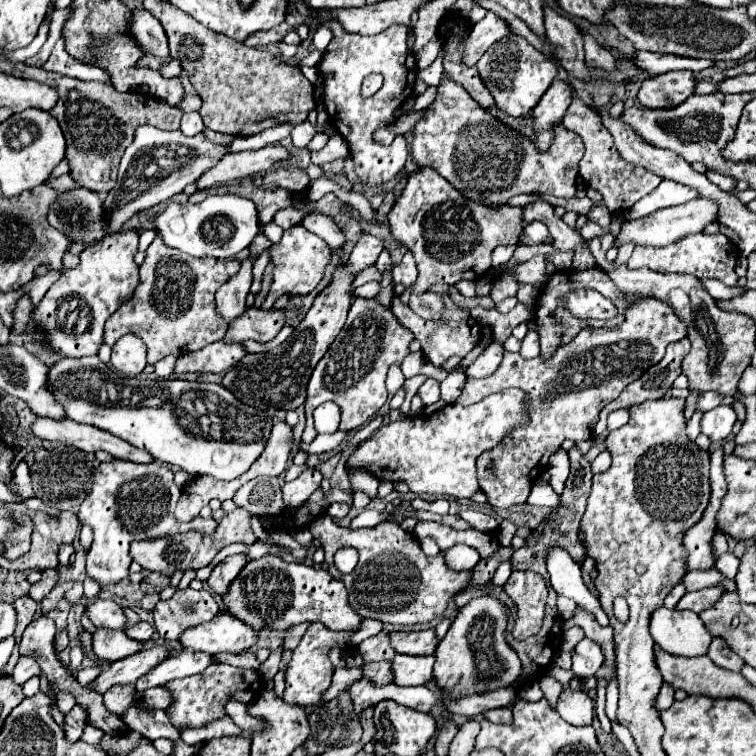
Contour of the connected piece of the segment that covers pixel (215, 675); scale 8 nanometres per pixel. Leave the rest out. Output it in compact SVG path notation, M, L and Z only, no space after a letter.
M214 664L208 666L208 670L196 674L196 676L188 676L182 680L172 680L168 682L168 690L174 696L174 704L168 712L170 720L174 722L176 728L182 726L204 726L220 716L224 716L224 702L234 698L236 694L250 690L250 686L256 686L256 694L260 692L260 678L258 674L254 674L254 670L242 670L242 668L234 668L228 664Z

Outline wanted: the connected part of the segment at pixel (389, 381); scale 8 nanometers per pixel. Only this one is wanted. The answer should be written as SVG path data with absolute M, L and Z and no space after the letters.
M392 364L390 366L390 370L388 370L388 378L386 378L386 388L388 388L388 392L396 392L402 384L404 384L404 374L402 374L402 370L400 370L400 364Z

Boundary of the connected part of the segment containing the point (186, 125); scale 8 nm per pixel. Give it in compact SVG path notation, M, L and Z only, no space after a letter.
M190 112L190 114L184 114L182 116L182 126L180 126L182 134L184 136L194 136L198 132L204 130L204 124L202 124L202 118L198 112Z

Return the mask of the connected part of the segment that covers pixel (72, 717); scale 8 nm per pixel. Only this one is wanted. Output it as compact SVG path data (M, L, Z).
M74 706L66 716L64 716L64 734L70 742L76 742L86 726L86 710L82 706Z

